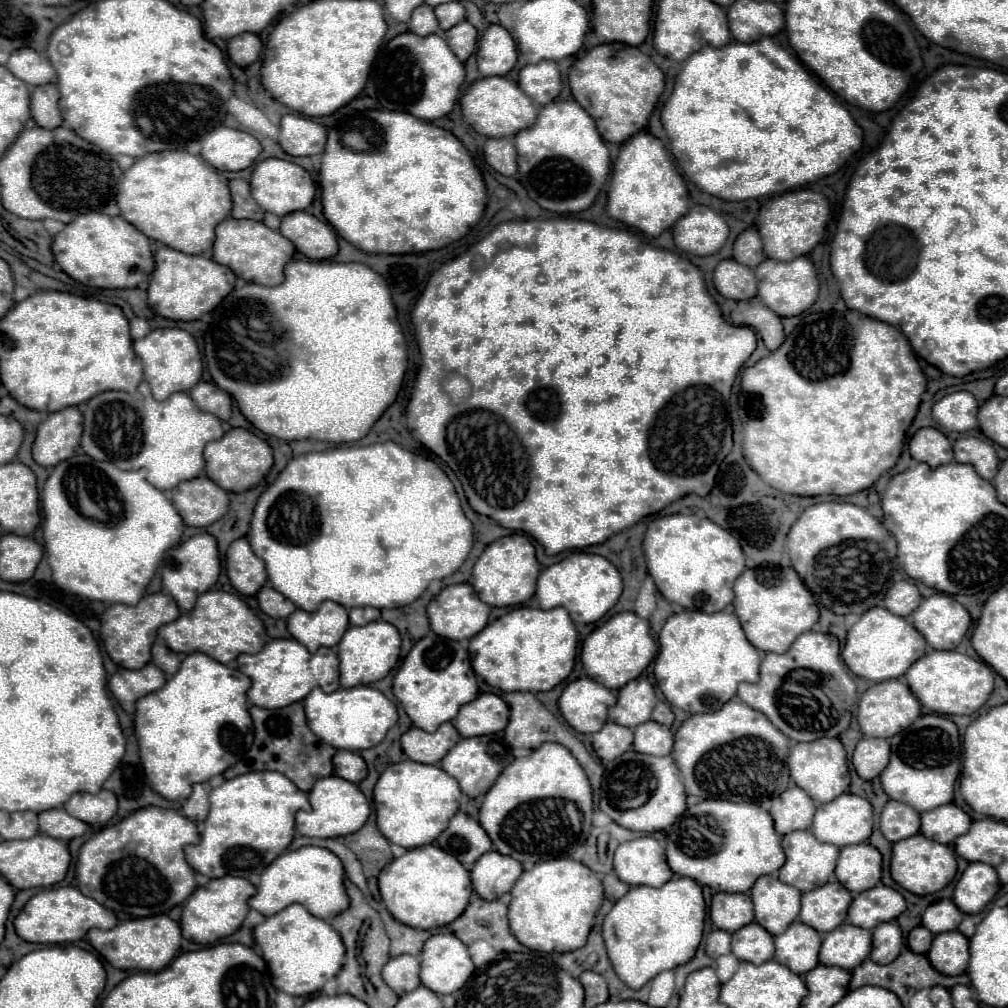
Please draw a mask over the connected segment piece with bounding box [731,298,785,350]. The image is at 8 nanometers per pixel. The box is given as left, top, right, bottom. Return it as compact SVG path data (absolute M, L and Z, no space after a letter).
M751 298L751 302L737 302L737 308L731 312L731 320L735 324L753 328L769 350L777 350L785 340L781 318L773 310L763 306L759 298Z

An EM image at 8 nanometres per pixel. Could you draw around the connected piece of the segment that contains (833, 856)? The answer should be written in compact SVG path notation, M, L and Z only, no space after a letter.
M809 830L785 834L781 838L781 846L785 850L787 860L785 860L783 868L779 870L779 880L781 882L787 882L787 884L791 884L795 888L799 888L801 892L809 892L809 890L815 890L815 888L823 886L829 880L829 876L833 874L833 870L835 870L839 848L833 846L833 844L819 842L813 836L813 832L809 832Z

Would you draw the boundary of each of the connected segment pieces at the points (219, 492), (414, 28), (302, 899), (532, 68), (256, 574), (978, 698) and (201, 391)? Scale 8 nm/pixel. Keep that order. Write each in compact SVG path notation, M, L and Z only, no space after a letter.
M207 476L181 482L173 490L173 506L187 526L209 526L229 508L229 494Z
M421 4L419 8L413 10L413 16L409 20L409 30L413 34L419 36L427 36L427 34L437 34L439 32L439 22L433 14L433 8L427 4Z
M319 846L287 850L265 868L257 894L249 900L249 906L259 910L263 916L273 916L289 904L297 902L317 918L335 916L349 906L349 896L343 886L343 874L343 864L329 850L323 850Z
M543 60L539 64L527 64L519 72L519 88L535 102L549 104L561 92L561 74L555 62Z
M237 538L225 554L227 576L239 594L253 596L267 582L263 560L255 556L247 538Z
M933 650L931 654L925 654L907 670L905 678L911 686L911 692L927 710L947 716L977 712L995 688L995 674L985 662L953 650Z
M199 382L195 388L189 390L193 402L209 414L215 414L219 420L229 420L231 418L231 408L233 400L225 390L219 390L213 382Z

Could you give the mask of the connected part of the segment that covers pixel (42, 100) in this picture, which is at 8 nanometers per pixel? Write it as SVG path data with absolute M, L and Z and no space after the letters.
M55 84L37 86L31 94L31 116L33 120L47 130L53 130L63 124L59 112L59 90Z

